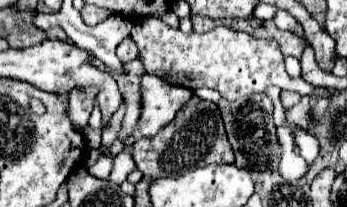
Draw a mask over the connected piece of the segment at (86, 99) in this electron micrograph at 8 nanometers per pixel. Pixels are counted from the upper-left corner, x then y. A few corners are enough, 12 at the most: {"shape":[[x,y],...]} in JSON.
{"shape":[[72,89],[68,115],[78,131],[90,119],[100,89]]}

